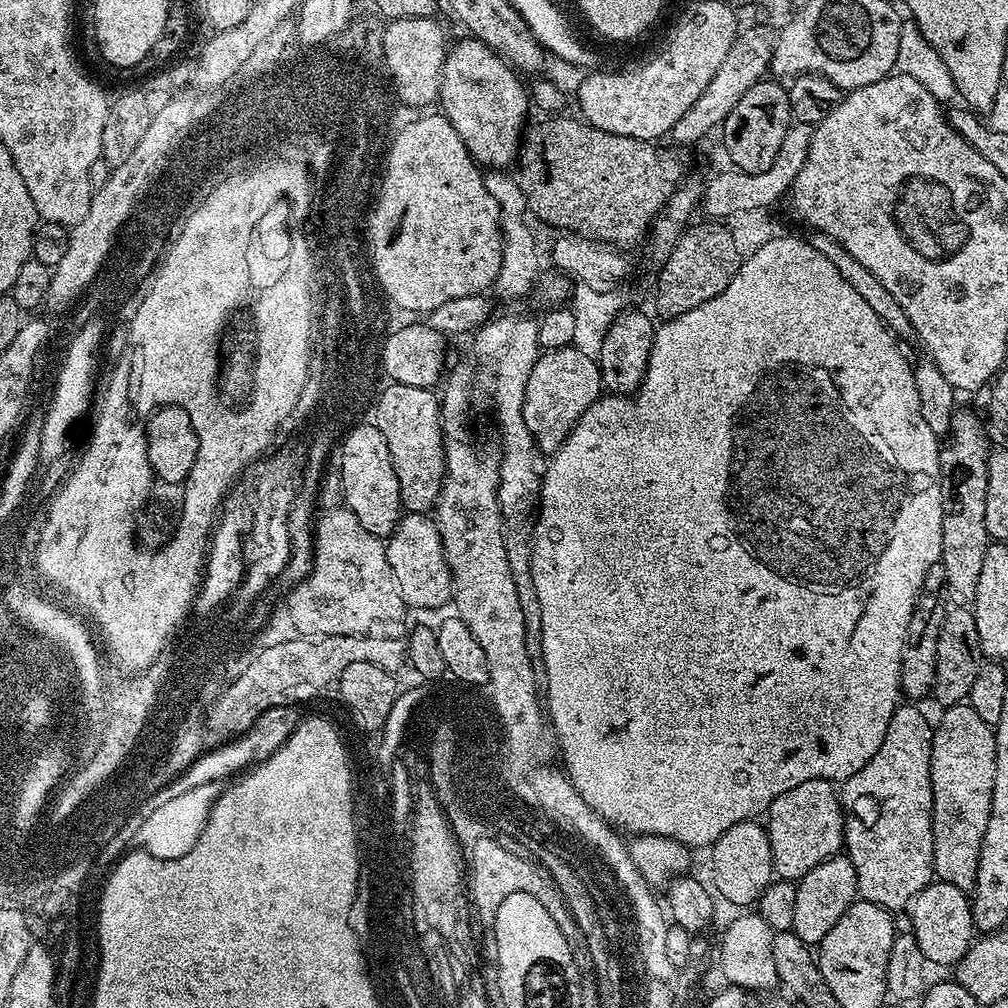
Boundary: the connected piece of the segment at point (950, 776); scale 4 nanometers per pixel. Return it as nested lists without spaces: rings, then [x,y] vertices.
[[[953,704],[945,707],[940,721],[932,729],[932,753],[930,754],[930,782],[932,783],[932,833],[934,834],[935,875],[958,890],[971,893],[978,878],[978,854],[982,850],[982,838],[986,834],[986,822],[990,822],[990,806],[994,794],[994,754],[996,734],[993,725],[982,722],[971,704]]]

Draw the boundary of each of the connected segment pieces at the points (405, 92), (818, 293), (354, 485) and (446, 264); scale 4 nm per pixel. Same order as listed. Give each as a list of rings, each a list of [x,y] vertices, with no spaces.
[[[430,16],[398,18],[383,25],[382,50],[384,71],[390,88],[408,108],[424,110],[427,104],[435,105],[440,99],[442,66],[448,56],[449,45],[444,44],[444,28],[439,19]]]
[[[783,234],[783,235],[782,235],[782,236],[780,236],[780,237],[778,237],[778,238],[777,238],[777,239],[776,239],[776,240],[772,240],[772,241],[768,241],[768,242],[766,242],[766,244],[765,244],[765,245],[764,245],[764,246],[762,246],[762,248],[761,248],[761,249],[760,249],[760,250],[758,250],[758,251],[757,251],[757,252],[756,252],[756,253],[755,253],[755,254],[753,254],[753,256],[750,256],[750,257],[747,257],[747,259],[745,259],[745,260],[744,260],[744,261],[743,261],[743,263],[741,263],[741,265],[740,265],[740,271],[739,271],[739,272],[738,272],[738,273],[737,273],[737,275],[736,275],[736,276],[735,276],[735,278],[734,278],[734,279],[733,279],[733,280],[732,280],[732,281],[731,281],[731,282],[730,282],[730,284],[729,284],[729,285],[728,285],[728,286],[726,286],[726,288],[725,288],[725,289],[724,289],[724,290],[722,290],[722,292],[721,292],[721,293],[720,293],[720,294],[718,294],[718,296],[717,296],[717,297],[714,297],[714,298],[710,298],[710,300],[709,300],[709,301],[708,301],[708,302],[704,302],[704,303],[703,303],[703,304],[702,304],[702,305],[700,305],[700,306],[696,306],[696,307],[695,307],[695,308],[694,308],[694,309],[692,309],[692,310],[689,310],[689,311],[687,311],[687,312],[685,312],[685,313],[684,313],[684,314],[682,314],[682,315],[681,315],[681,316],[678,316],[678,317],[674,317],[674,318],[672,318],[672,319],[665,319],[665,320],[664,320],[664,321],[663,321],[663,323],[661,323],[661,324],[660,324],[660,325],[659,325],[659,327],[657,327],[657,330],[656,330],[656,337],[655,337],[655,338],[654,338],[654,346],[653,346],[653,347],[652,347],[652,353],[651,353],[651,354],[650,354],[650,362],[649,362],[649,363],[648,363],[648,369],[647,369],[647,370],[646,370],[646,378],[645,378],[645,379],[644,379],[644,380],[643,380],[643,381],[642,381],[642,382],[641,382],[641,384],[640,384],[640,388],[639,388],[639,389],[638,389],[638,390],[637,390],[637,392],[635,392],[635,394],[634,394],[634,395],[630,395],[630,396],[613,396],[613,395],[611,395],[611,394],[604,394],[604,395],[601,395],[601,397],[600,397],[600,399],[599,399],[599,400],[596,400],[596,401],[594,401],[594,402],[593,402],[593,403],[592,403],[592,405],[591,405],[591,406],[589,406],[589,407],[588,407],[588,409],[587,409],[587,410],[586,410],[586,414],[582,414],[582,418],[578,418],[578,422],[577,422],[577,423],[576,423],[576,424],[575,424],[575,425],[574,425],[574,426],[573,426],[573,427],[572,427],[572,429],[571,429],[571,430],[570,430],[570,434],[569,434],[569,435],[568,435],[568,437],[567,437],[567,438],[565,438],[565,439],[564,439],[564,441],[563,441],[563,442],[562,442],[562,446],[561,446],[561,447],[560,447],[560,449],[558,449],[558,450],[557,450],[557,452],[553,452],[553,453],[551,453],[551,456],[550,456],[550,459],[549,459],[549,460],[552,460],[552,461],[550,461],[550,462],[549,462],[549,464],[548,464],[548,469],[546,469],[546,470],[545,470],[545,469],[543,469],[543,472],[542,472],[542,510],[540,510],[540,511],[537,511],[537,513],[536,513],[536,529],[535,529],[535,530],[534,530],[534,534],[533,534],[533,535],[532,535],[532,543],[533,543],[533,545],[534,545],[534,567],[533,567],[533,570],[532,570],[532,581],[533,581],[533,582],[534,582],[534,590],[535,590],[535,591],[536,591],[536,593],[537,593],[537,594],[538,594],[538,606],[539,606],[539,607],[540,607],[540,638],[539,638],[539,641],[538,641],[538,647],[540,647],[540,656],[541,656],[541,658],[542,658],[542,659],[544,659],[544,668],[543,668],[543,664],[542,664],[542,676],[543,676],[543,679],[544,679],[544,676],[545,676],[545,678],[546,678],[546,679],[548,679],[548,680],[552,680],[552,689],[550,689],[550,690],[549,690],[549,692],[548,692],[548,696],[547,696],[547,692],[546,692],[546,716],[547,716],[547,719],[548,719],[548,720],[549,720],[549,721],[550,721],[550,728],[551,728],[551,731],[552,731],[552,732],[553,732],[553,733],[554,733],[554,744],[555,744],[555,747],[556,747],[556,744],[557,744],[557,746],[558,746],[558,747],[560,747],[560,756],[561,756],[561,758],[562,758],[562,759],[564,759],[564,765],[562,765],[562,768],[563,768],[563,771],[564,771],[564,772],[565,772],[565,773],[566,773],[566,775],[567,775],[567,777],[568,777],[568,779],[569,779],[569,780],[571,780],[571,781],[572,781],[572,785],[573,785],[573,786],[574,786],[574,787],[575,787],[575,788],[576,788],[576,789],[578,789],[578,790],[579,790],[579,792],[582,792],[582,793],[583,793],[583,794],[584,794],[584,800],[585,800],[585,801],[586,801],[586,803],[588,803],[588,805],[589,805],[589,806],[591,806],[591,807],[592,807],[592,808],[595,808],[595,809],[597,809],[597,810],[598,810],[598,811],[599,811],[599,813],[600,813],[600,816],[601,816],[601,818],[602,818],[602,819],[603,819],[603,820],[607,820],[607,821],[608,821],[608,823],[609,823],[609,824],[611,824],[611,825],[613,825],[613,826],[615,826],[615,827],[616,827],[616,828],[617,828],[617,829],[620,829],[620,830],[623,830],[623,831],[624,831],[624,832],[625,832],[625,833],[628,833],[628,834],[635,834],[635,835],[638,835],[638,836],[662,836],[662,835],[663,835],[663,836],[665,836],[665,837],[666,837],[666,838],[670,838],[670,839],[671,839],[671,840],[673,840],[673,841],[674,841],[674,842],[678,842],[678,843],[679,843],[679,844],[682,844],[682,845],[684,845],[684,847],[685,847],[685,848],[687,848],[687,849],[689,849],[689,850],[695,850],[695,848],[704,848],[704,847],[705,847],[705,848],[704,848],[704,849],[707,849],[707,848],[708,848],[708,847],[709,847],[709,846],[711,846],[711,845],[713,845],[713,844],[715,844],[715,843],[716,843],[716,840],[717,840],[717,839],[718,839],[718,838],[722,838],[722,834],[726,834],[726,830],[730,830],[730,826],[736,826],[736,825],[737,825],[737,824],[738,824],[738,822],[742,822],[742,821],[743,821],[743,820],[745,820],[745,819],[746,819],[746,820],[756,820],[756,819],[757,819],[757,818],[760,818],[760,817],[763,817],[763,816],[764,816],[764,815],[765,815],[765,813],[767,813],[767,810],[768,810],[768,807],[769,807],[769,805],[771,805],[771,804],[772,804],[772,802],[773,802],[773,800],[774,800],[774,798],[778,798],[778,797],[779,797],[779,796],[781,796],[781,795],[782,795],[782,794],[786,794],[786,790],[792,790],[792,789],[793,789],[793,788],[794,788],[794,786],[802,786],[802,782],[810,782],[810,781],[811,781],[811,780],[830,780],[830,781],[833,781],[833,782],[843,782],[843,781],[846,781],[846,780],[848,780],[848,779],[849,779],[849,778],[850,778],[850,777],[852,777],[852,776],[853,776],[853,775],[854,775],[854,774],[858,774],[858,770],[862,770],[862,766],[866,766],[866,762],[870,762],[870,758],[874,758],[874,754],[878,754],[878,746],[882,746],[882,742],[883,742],[883,741],[884,741],[884,739],[885,739],[885,738],[886,738],[886,726],[890,726],[890,718],[891,718],[891,717],[892,717],[892,715],[893,715],[893,714],[894,714],[894,710],[895,710],[895,709],[896,709],[896,707],[898,707],[898,705],[899,705],[899,704],[900,704],[900,703],[901,703],[901,700],[902,700],[902,693],[901,693],[901,690],[900,690],[900,667],[901,667],[901,666],[902,666],[902,646],[903,646],[903,645],[904,645],[904,643],[905,643],[905,642],[906,642],[906,626],[910,626],[910,614],[911,614],[911,613],[912,613],[912,611],[913,611],[913,610],[914,610],[914,602],[915,602],[915,601],[916,601],[916,599],[917,599],[917,598],[918,598],[918,594],[919,594],[919,593],[920,593],[920,587],[921,587],[921,586],[922,586],[922,582],[923,582],[923,581],[924,581],[924,579],[925,579],[925,578],[926,578],[926,574],[927,574],[927,573],[928,573],[928,571],[930,571],[930,570],[931,570],[931,568],[932,568],[932,567],[933,567],[933,566],[935,566],[935,565],[936,565],[936,564],[939,564],[939,563],[940,563],[940,555],[941,555],[941,554],[942,554],[942,518],[943,518],[943,517],[944,517],[944,499],[943,499],[943,498],[942,498],[942,486],[941,486],[941,485],[940,485],[940,481],[941,481],[941,478],[940,478],[940,450],[941,450],[941,447],[942,447],[942,444],[941,444],[941,441],[940,441],[940,440],[939,440],[939,439],[938,439],[938,437],[937,437],[937,436],[936,436],[936,435],[935,435],[935,434],[934,434],[934,430],[930,430],[930,426],[926,426],[926,418],[922,418],[922,406],[921,406],[921,405],[920,405],[920,403],[919,403],[919,402],[918,402],[918,386],[914,386],[914,374],[913,374],[913,373],[912,373],[912,369],[913,369],[913,365],[912,365],[912,364],[911,364],[911,363],[909,363],[909,364],[908,364],[908,360],[907,360],[907,358],[906,358],[906,357],[904,357],[904,352],[903,352],[903,350],[902,350],[902,349],[900,349],[900,348],[899,348],[899,347],[900,347],[900,348],[902,348],[902,349],[904,349],[904,348],[903,348],[903,347],[901,347],[901,345],[900,345],[900,344],[899,344],[899,343],[898,343],[898,341],[897,341],[897,339],[896,339],[896,337],[895,337],[895,336],[893,336],[893,335],[892,335],[892,332],[891,332],[891,330],[889,330],[889,328],[888,328],[888,327],[887,327],[887,325],[885,325],[885,324],[884,324],[884,321],[883,321],[883,320],[882,320],[882,318],[880,318],[880,317],[879,317],[879,314],[878,314],[878,313],[875,313],[875,312],[874,312],[874,310],[872,310],[872,309],[871,309],[871,308],[870,308],[870,305],[869,305],[869,303],[867,303],[867,302],[866,302],[866,301],[865,301],[865,299],[863,299],[863,298],[862,298],[862,297],[861,297],[861,295],[859,295],[859,294],[858,294],[858,293],[857,293],[857,291],[855,291],[855,290],[854,290],[854,287],[852,287],[852,286],[850,286],[850,283],[848,283],[848,282],[846,282],[846,280],[845,280],[845,278],[842,278],[842,276],[841,276],[841,275],[840,275],[840,273],[839,273],[839,272],[838,272],[838,270],[836,270],[836,269],[835,269],[835,268],[834,268],[834,263],[833,263],[833,262],[830,262],[830,259],[829,259],[829,258],[826,258],[826,257],[824,257],[824,256],[823,256],[823,255],[822,255],[822,254],[821,254],[821,252],[819,252],[819,251],[818,251],[818,250],[816,250],[816,249],[815,249],[815,248],[814,248],[814,246],[812,246],[812,245],[811,245],[811,244],[809,244],[809,241],[808,241],[808,240],[807,240],[807,239],[804,239],[804,238],[802,238],[802,240],[795,240],[795,238],[794,238],[794,237],[792,237],[792,236],[789,236],[789,234]]]
[[[375,423],[358,424],[347,429],[348,437],[344,445],[343,440],[339,445],[344,503],[356,515],[358,522],[370,530],[370,534],[387,538],[395,532],[402,515],[398,477],[394,474],[394,462],[390,462],[390,450],[386,450],[386,438],[382,438]]]
[[[428,114],[417,115],[420,116],[417,120],[410,121],[400,133],[397,134],[396,132],[391,137],[387,147],[392,155],[391,163],[387,166],[387,184],[384,184],[384,195],[376,205],[377,209],[371,228],[373,240],[376,242],[377,268],[380,271],[378,281],[382,284],[385,297],[392,304],[393,302],[396,303],[400,308],[406,308],[410,312],[421,312],[421,314],[438,310],[438,306],[442,306],[442,302],[451,302],[453,298],[466,298],[467,296],[478,296],[487,293],[495,285],[498,270],[502,270],[504,246],[504,239],[500,233],[500,207],[498,202],[494,202],[494,194],[490,194],[490,190],[486,190],[481,165],[472,159],[462,142],[462,138],[458,138],[458,130],[454,130],[454,126],[450,126],[450,122],[443,114],[435,114],[436,116],[424,115]]]

